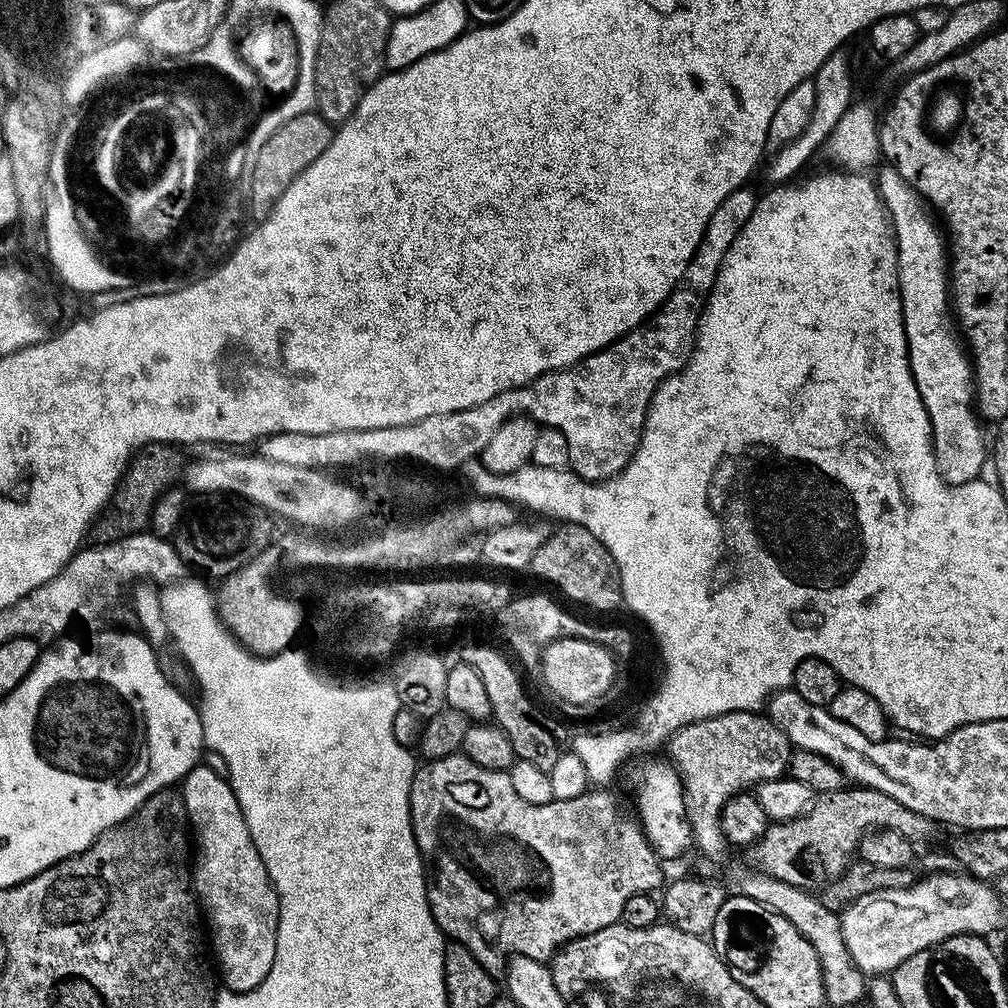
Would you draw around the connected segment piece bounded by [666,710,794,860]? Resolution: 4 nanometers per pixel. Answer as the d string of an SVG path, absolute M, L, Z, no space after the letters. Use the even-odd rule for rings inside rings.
M754 710L728 711L687 724L672 733L667 748L673 767L684 781L684 805L691 824L693 847L712 860L720 859L728 850L720 826L722 806L734 793L783 777L794 751L785 732L767 715Z

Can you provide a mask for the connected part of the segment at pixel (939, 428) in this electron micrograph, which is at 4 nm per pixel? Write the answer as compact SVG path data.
M888 166L878 179L880 201L888 211L892 231L896 237L898 258L898 282L900 301L904 310L904 329L908 339L908 361L922 402L932 423L932 448L936 452L936 465L946 483L969 484L977 479L984 468L984 432L980 429L981 417L974 407L974 369L969 353L962 343L954 309L950 303L950 256L946 251L946 236L941 225L924 213L925 201L911 184L905 182Z

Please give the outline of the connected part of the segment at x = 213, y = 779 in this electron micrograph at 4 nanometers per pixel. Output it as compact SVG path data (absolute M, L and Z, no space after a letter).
M201 762L191 768L182 781L188 823L194 833L194 891L210 929L210 952L222 984L224 979L223 987L230 992L249 992L264 981L266 974L270 974L270 966L274 966L280 903L258 854L258 846L254 846L254 838L250 838L250 826L246 826L234 790L219 771L216 773L206 764Z

